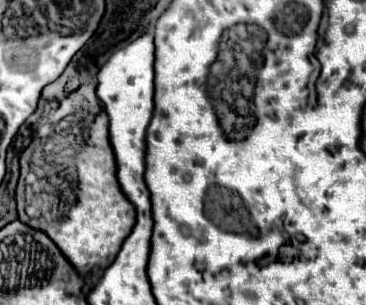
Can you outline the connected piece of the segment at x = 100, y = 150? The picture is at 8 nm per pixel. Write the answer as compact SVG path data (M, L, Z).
M84 84L78 90L70 92L60 102L60 106L50 112L48 120L36 130L32 144L20 156L16 202L18 218L28 226L46 232L64 252L70 264L74 264L84 276L94 268L108 268L114 262L124 238L130 234L136 222L136 210L134 204L124 196L116 178L116 158L108 134L108 116L96 96L96 84Z

